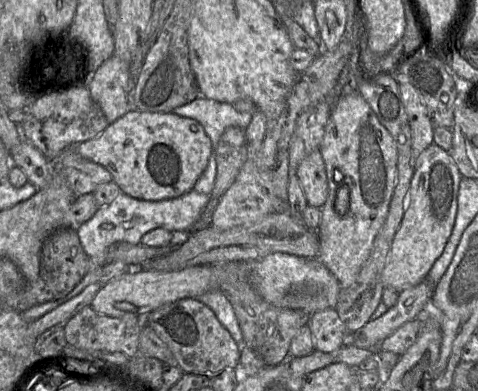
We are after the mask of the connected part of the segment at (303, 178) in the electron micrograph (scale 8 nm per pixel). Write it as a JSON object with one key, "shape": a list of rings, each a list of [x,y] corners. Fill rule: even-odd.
{"shape":[[[315,149],[306,156],[296,169],[307,203],[321,208],[328,195],[326,169],[320,149]]]}

